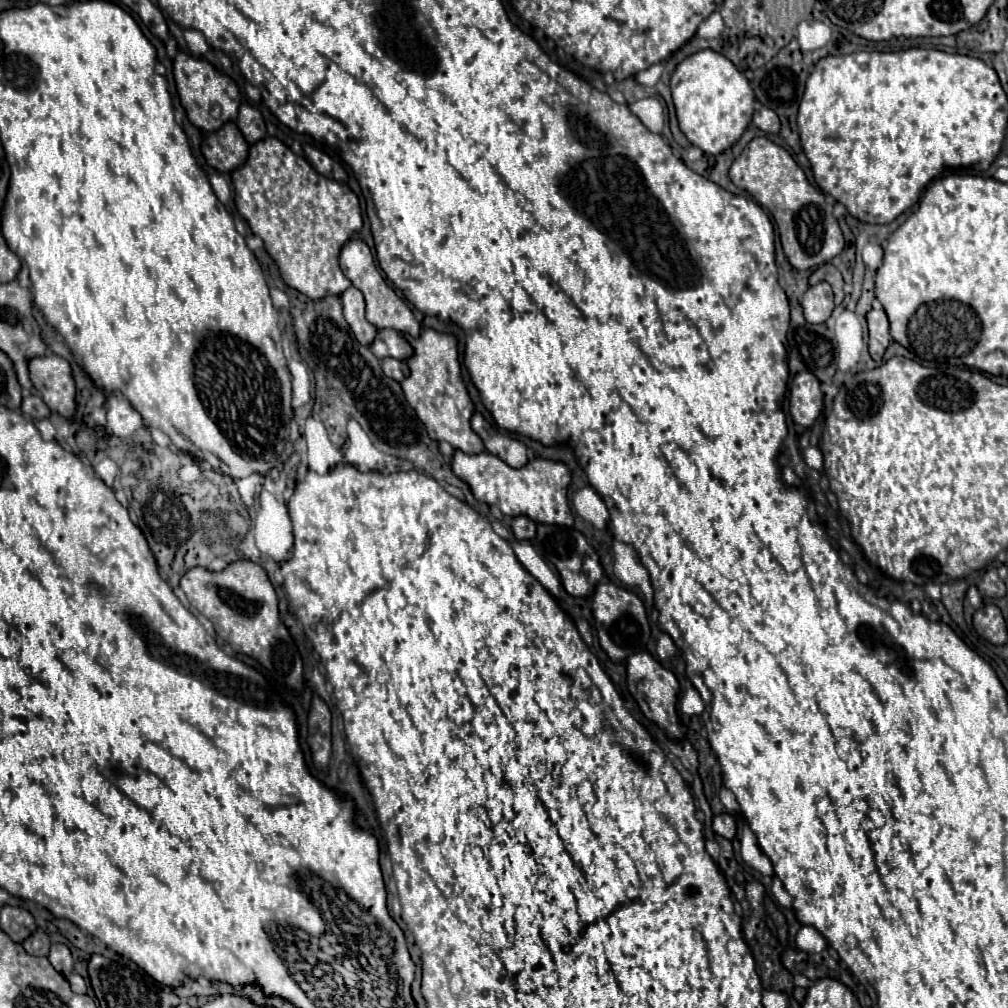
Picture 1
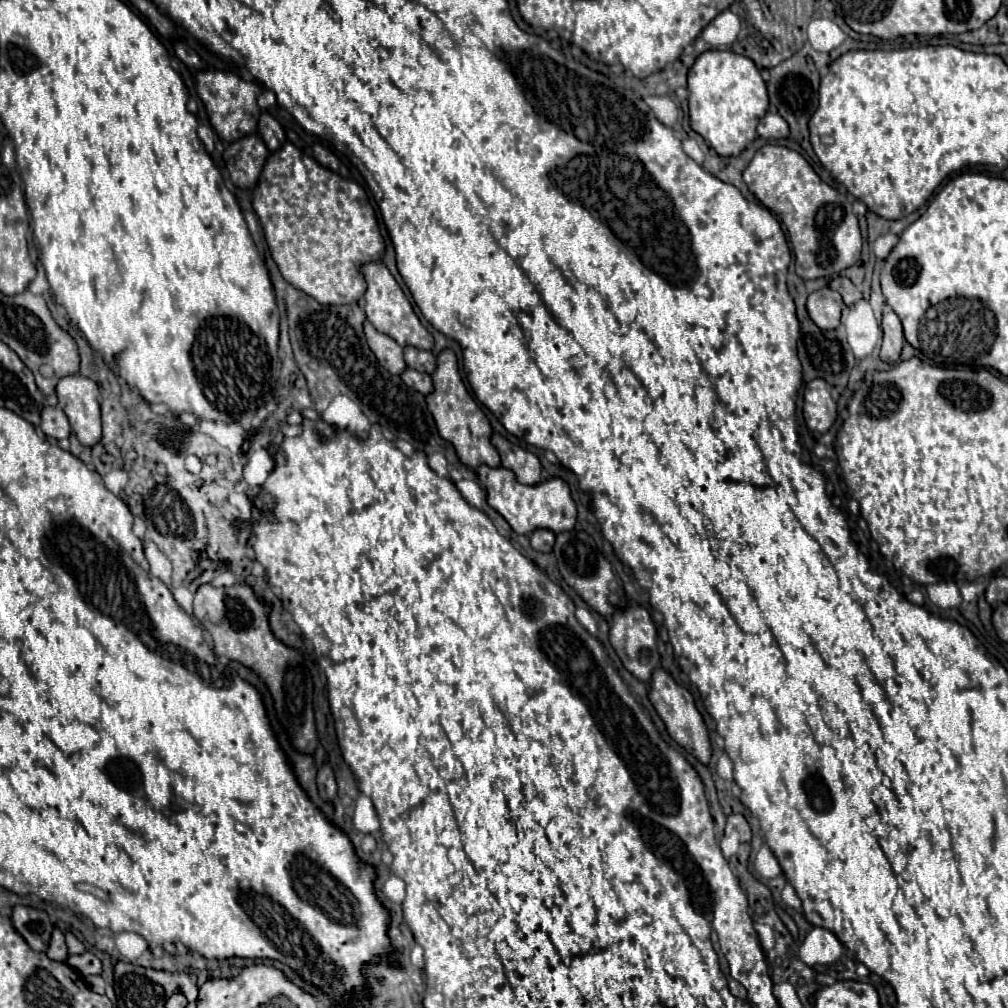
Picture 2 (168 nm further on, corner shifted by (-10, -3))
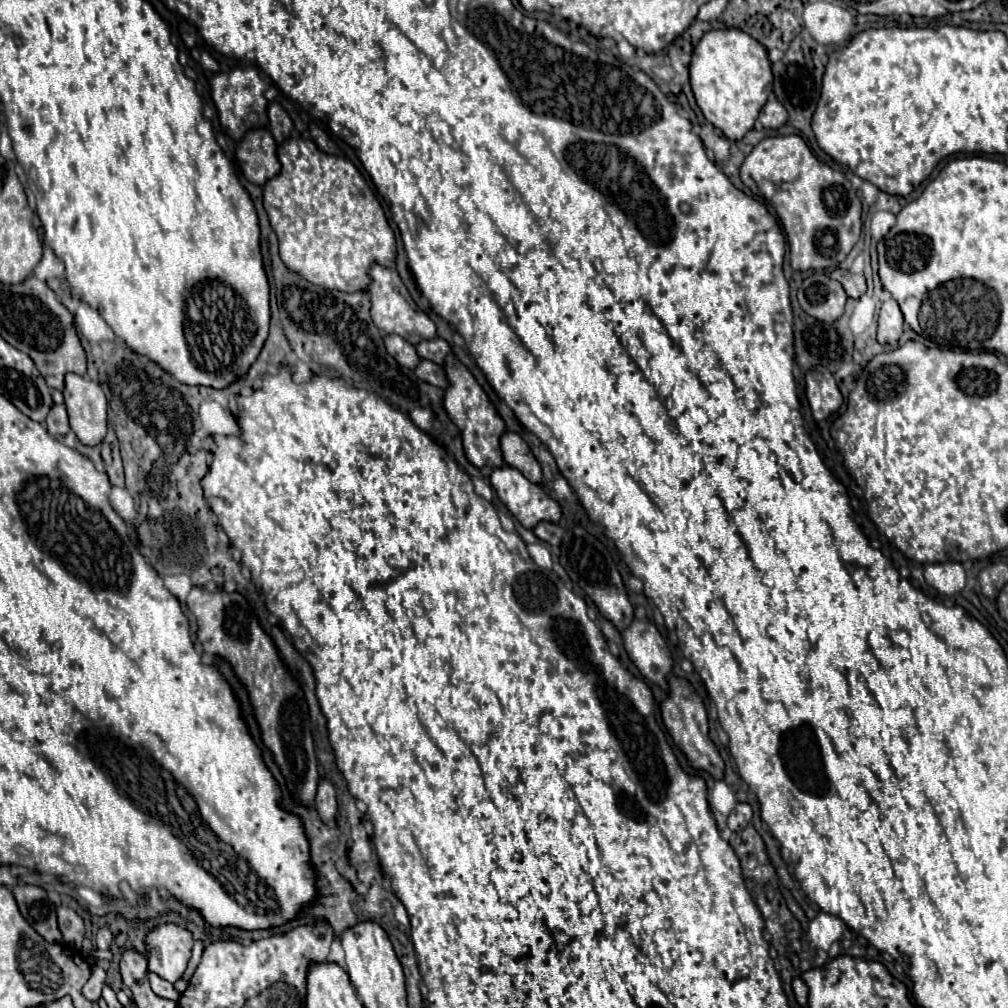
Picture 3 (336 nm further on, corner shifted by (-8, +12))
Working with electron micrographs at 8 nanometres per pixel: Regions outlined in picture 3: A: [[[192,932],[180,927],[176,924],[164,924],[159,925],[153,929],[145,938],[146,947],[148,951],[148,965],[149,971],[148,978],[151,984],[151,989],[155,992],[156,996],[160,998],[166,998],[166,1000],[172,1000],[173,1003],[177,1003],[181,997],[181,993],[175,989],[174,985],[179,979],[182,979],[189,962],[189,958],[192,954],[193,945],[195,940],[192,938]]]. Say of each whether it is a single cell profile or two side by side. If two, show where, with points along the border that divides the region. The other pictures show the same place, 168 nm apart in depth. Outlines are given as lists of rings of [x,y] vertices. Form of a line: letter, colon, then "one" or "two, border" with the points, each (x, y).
A: two, border (150, 972), (154, 972), (173, 985)

